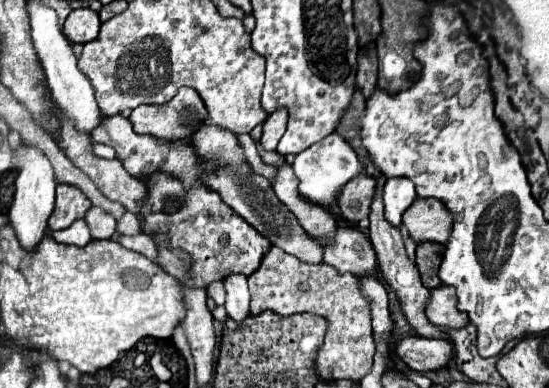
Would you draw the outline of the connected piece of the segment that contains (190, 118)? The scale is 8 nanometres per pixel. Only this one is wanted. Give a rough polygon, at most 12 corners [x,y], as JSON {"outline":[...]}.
{"outline":[[181,88],[171,102],[137,106],[137,134],[185,140],[205,124],[205,104]]}

